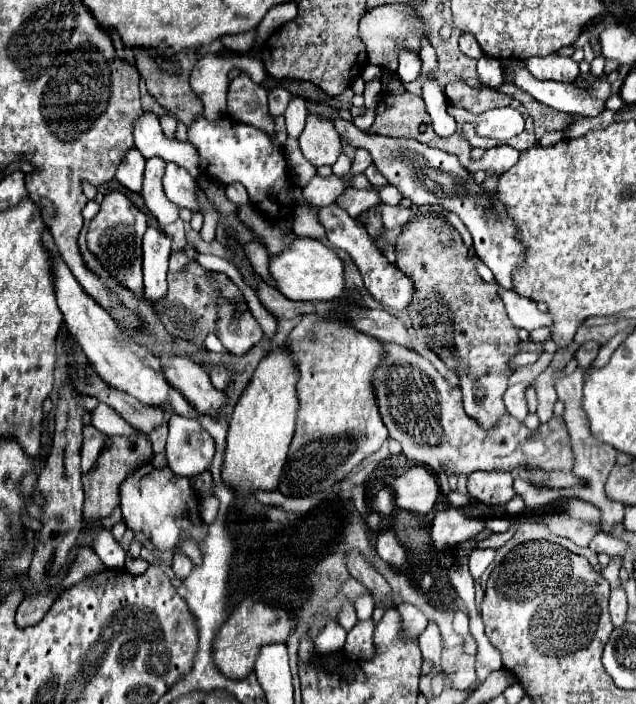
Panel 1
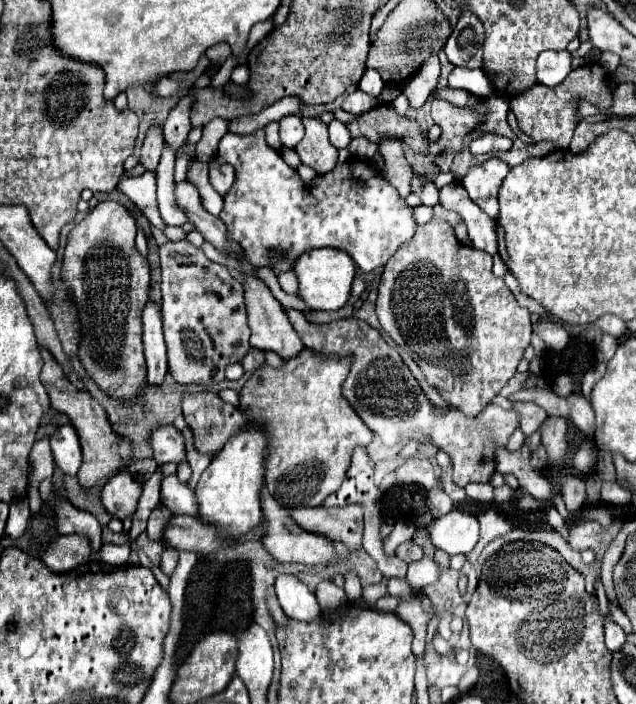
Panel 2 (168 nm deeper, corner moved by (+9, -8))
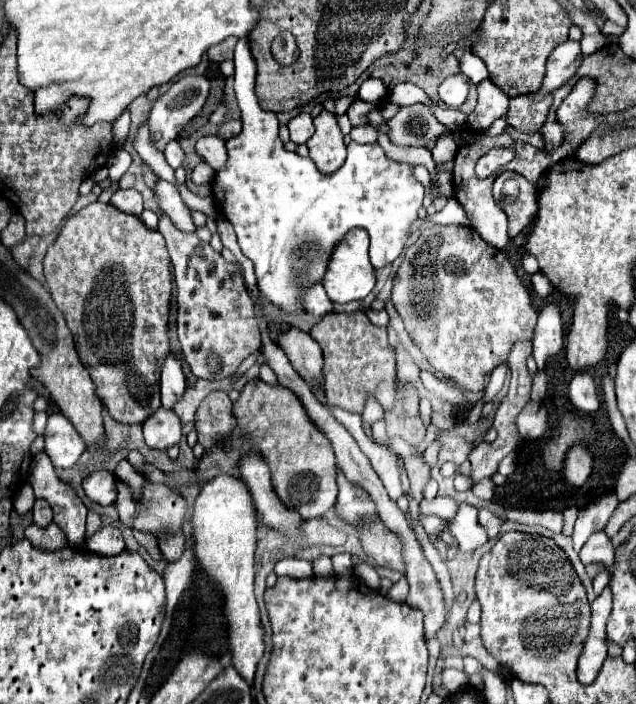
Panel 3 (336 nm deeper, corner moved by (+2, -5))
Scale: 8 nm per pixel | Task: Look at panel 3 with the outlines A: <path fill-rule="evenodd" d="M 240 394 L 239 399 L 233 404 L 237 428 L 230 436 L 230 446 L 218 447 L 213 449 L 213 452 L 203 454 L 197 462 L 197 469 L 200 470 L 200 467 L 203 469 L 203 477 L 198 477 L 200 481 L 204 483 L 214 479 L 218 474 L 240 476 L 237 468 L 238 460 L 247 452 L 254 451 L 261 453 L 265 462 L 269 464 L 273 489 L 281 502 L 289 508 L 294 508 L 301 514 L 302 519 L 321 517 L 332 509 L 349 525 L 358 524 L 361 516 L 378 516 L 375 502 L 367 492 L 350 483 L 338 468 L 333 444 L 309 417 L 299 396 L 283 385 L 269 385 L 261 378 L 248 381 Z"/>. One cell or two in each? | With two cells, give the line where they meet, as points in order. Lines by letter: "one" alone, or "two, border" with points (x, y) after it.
A: two, border (339, 469), (335, 480), (337, 495), (334, 508)

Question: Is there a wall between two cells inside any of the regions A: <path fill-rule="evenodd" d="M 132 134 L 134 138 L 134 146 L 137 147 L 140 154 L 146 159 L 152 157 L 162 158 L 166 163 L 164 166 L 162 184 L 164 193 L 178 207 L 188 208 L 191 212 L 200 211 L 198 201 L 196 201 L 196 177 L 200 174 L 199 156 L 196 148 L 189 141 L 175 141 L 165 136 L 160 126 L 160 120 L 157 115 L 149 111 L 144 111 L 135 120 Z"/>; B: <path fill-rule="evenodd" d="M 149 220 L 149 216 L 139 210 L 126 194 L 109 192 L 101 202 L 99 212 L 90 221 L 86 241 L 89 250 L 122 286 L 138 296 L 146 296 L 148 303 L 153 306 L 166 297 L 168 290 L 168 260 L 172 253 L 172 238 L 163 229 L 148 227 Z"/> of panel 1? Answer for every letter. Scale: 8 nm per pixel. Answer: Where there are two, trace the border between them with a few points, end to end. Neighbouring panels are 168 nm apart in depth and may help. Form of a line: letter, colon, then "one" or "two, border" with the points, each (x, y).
A: two, border (166, 163), (168, 161), (175, 161), (195, 177)
B: two, border (148, 227), (141, 238), (141, 272), (144, 294)

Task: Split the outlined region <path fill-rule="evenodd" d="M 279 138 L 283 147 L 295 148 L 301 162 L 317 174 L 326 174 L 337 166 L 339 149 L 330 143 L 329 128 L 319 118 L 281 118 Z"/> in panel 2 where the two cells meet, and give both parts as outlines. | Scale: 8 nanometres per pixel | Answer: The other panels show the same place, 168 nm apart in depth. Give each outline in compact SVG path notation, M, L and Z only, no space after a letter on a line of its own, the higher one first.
M288 115L279 120L279 138L283 147L295 148L304 137L305 126L299 115Z
M303 118L305 133L295 146L301 162L310 166L317 174L326 174L337 166L339 149L329 140L329 128L319 118Z

